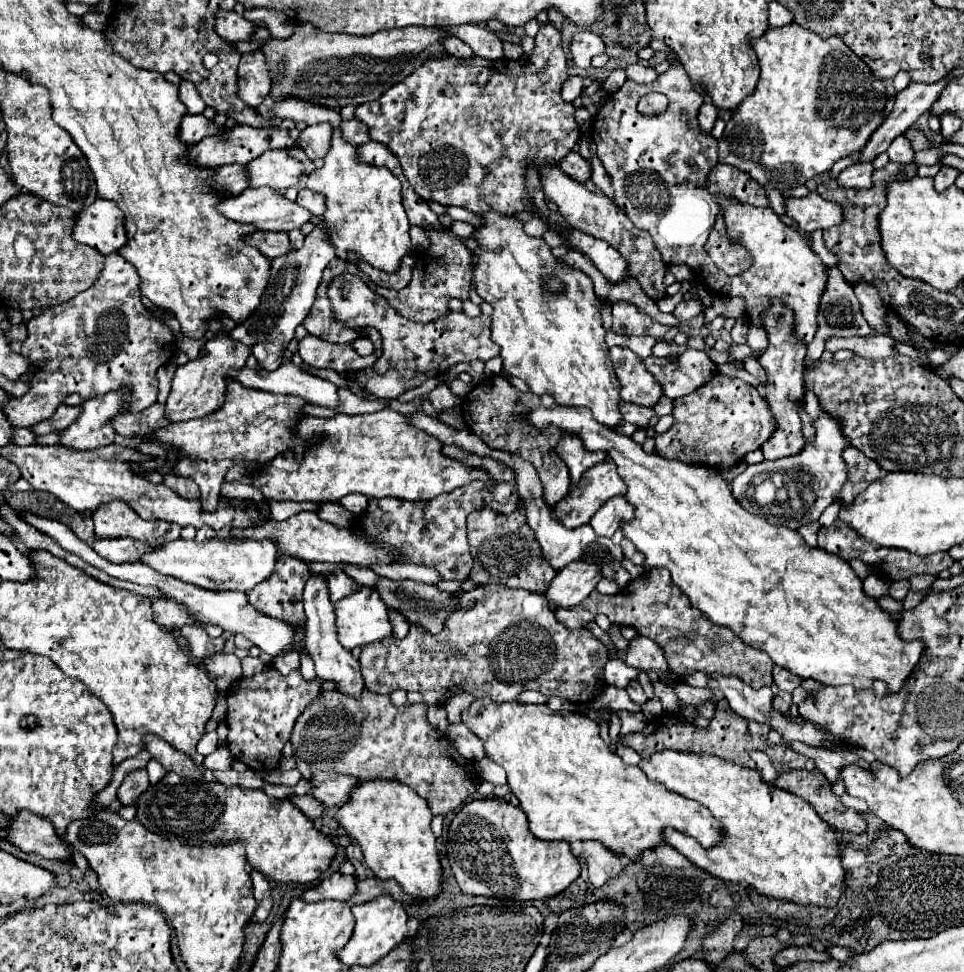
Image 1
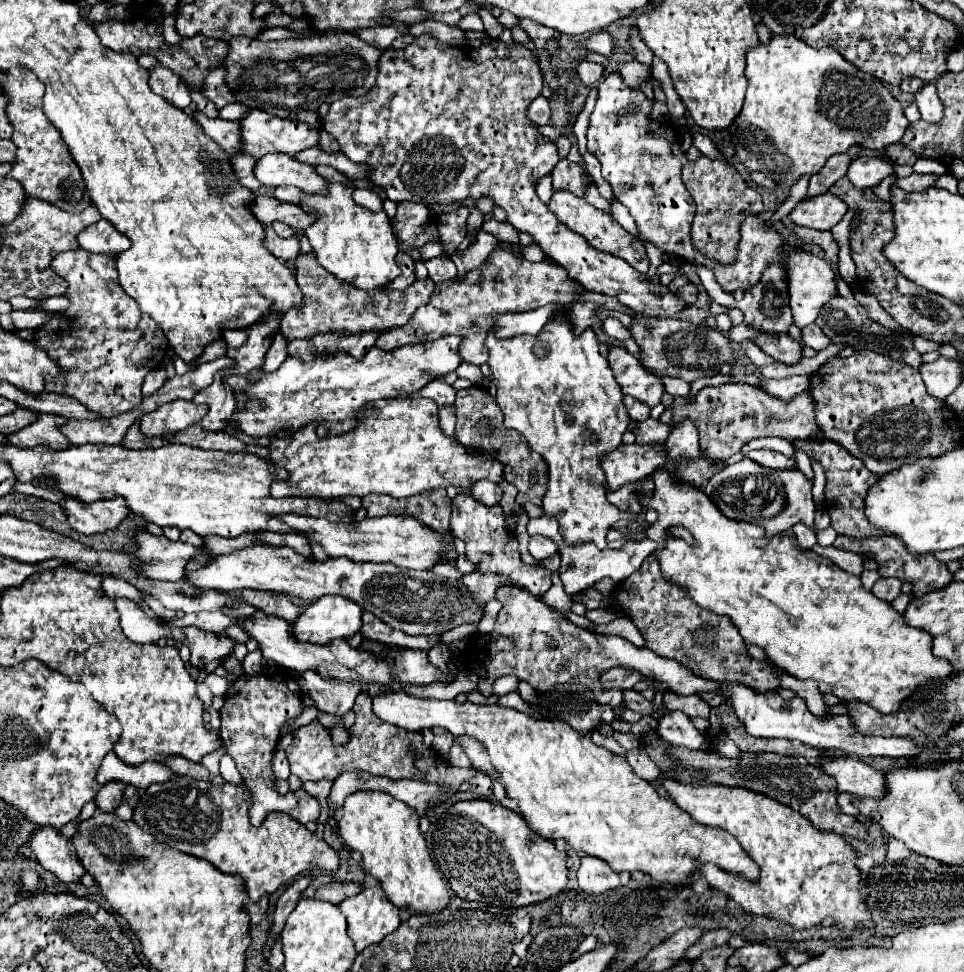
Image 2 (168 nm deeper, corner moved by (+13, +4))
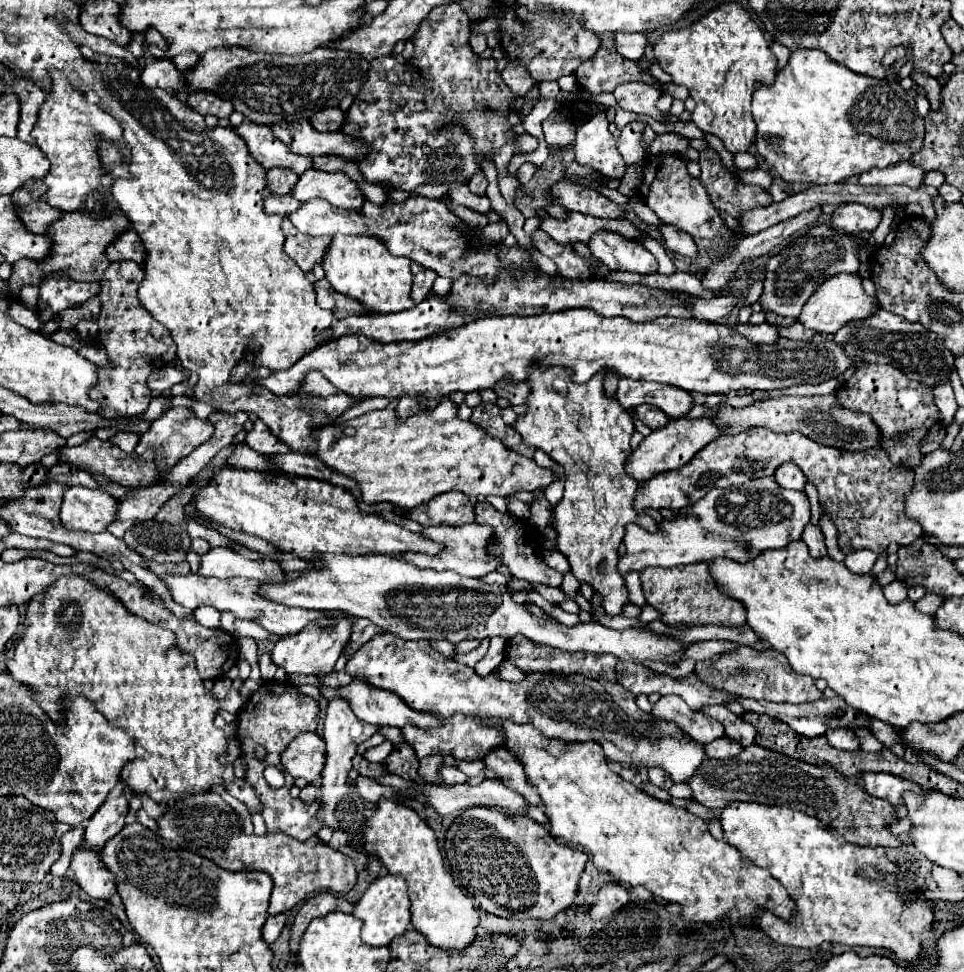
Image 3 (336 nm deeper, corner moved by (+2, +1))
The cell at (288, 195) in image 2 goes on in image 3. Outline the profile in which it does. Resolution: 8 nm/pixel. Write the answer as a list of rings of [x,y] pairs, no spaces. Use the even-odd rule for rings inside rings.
[[[268,195],[264,199],[264,213],[268,213],[268,215],[276,213],[276,215],[286,217],[286,215],[294,213],[300,205],[302,203],[296,201],[292,195],[284,195],[284,197],[280,197],[280,195]]]

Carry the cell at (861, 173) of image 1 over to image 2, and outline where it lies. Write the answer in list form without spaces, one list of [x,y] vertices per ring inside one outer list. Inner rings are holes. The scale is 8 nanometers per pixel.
[[[859,156],[855,158],[847,168],[847,178],[855,188],[873,188],[883,178],[893,174],[893,166],[883,162],[879,156]]]

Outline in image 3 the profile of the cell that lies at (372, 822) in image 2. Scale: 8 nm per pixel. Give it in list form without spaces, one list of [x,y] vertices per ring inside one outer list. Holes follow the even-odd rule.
[[[382,799],[364,829],[364,839],[364,847],[370,855],[376,855],[392,875],[404,875],[408,881],[412,927],[422,933],[430,945],[446,951],[462,951],[474,943],[476,927],[480,925],[476,903],[466,897],[464,890],[444,869],[436,835],[426,821],[422,821],[410,807],[392,799]]]

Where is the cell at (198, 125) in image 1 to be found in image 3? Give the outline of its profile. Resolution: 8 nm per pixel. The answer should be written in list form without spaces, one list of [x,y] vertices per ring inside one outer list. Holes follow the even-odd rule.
[[[244,121],[240,127],[236,127],[236,131],[246,141],[252,157],[264,169],[282,167],[282,169],[290,169],[290,171],[302,175],[306,169],[312,167],[312,159],[302,157],[302,155],[292,155],[292,151],[288,151],[288,147],[284,147],[284,143],[280,143],[272,135],[270,127],[260,127],[256,123]]]

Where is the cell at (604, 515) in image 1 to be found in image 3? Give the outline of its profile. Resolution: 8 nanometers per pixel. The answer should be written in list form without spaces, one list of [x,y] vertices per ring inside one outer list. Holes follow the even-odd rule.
[[[752,427],[738,435],[720,435],[700,449],[684,467],[660,473],[642,483],[636,497],[636,509],[640,513],[648,507],[680,511],[702,499],[712,485],[726,489],[730,485],[740,487],[750,479],[774,477],[776,469],[788,461],[796,463],[806,479],[818,489],[820,505],[838,529],[838,545],[842,551],[852,553],[856,549],[870,549],[882,553],[890,543],[910,545],[914,539],[922,537],[920,523],[908,519],[904,513],[904,499],[912,491],[914,471],[894,465],[884,449],[874,447],[872,451],[850,453],[820,445],[798,431],[774,433],[764,427]]]

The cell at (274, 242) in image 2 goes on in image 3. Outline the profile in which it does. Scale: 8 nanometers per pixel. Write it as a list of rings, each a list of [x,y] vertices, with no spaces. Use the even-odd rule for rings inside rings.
[[[296,233],[296,235],[288,235],[286,237],[286,243],[284,243],[284,251],[290,259],[296,261],[296,265],[310,273],[312,267],[316,263],[322,261],[322,257],[326,255],[328,247],[332,243],[332,237],[330,235],[322,235],[322,237],[312,237],[312,235],[302,235],[302,233]]]

